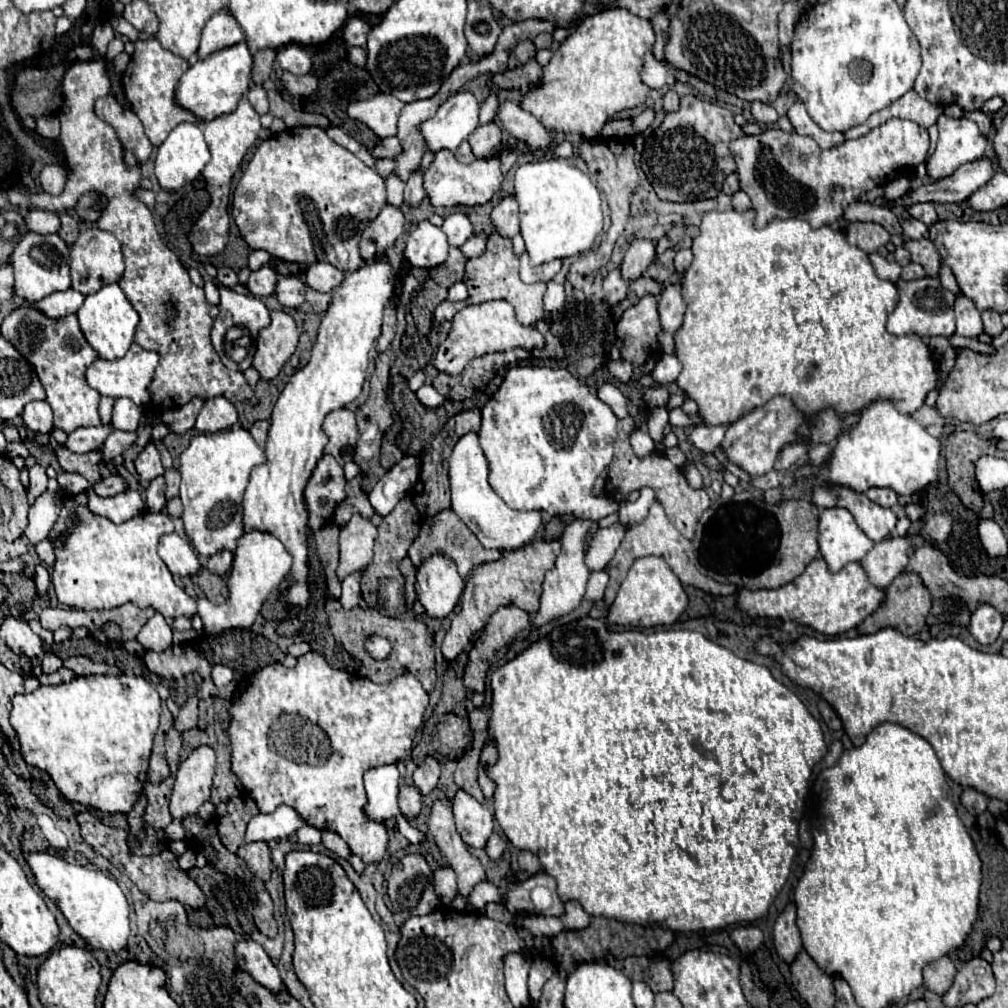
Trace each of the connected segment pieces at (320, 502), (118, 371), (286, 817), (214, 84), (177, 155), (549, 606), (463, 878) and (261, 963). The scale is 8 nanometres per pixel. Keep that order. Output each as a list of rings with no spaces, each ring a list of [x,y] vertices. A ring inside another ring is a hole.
[[[322,454],[304,488],[310,530],[320,530],[332,522],[336,506],[346,498],[344,486],[346,480],[342,466],[336,462],[334,456]]]
[[[132,344],[128,354],[118,358],[118,360],[104,360],[104,358],[98,358],[90,370],[86,370],[86,380],[88,384],[98,390],[102,396],[112,396],[112,398],[130,398],[134,400],[138,406],[146,408],[150,404],[150,392],[148,392],[148,386],[154,378],[154,370],[158,366],[158,354],[156,352],[150,352],[150,350],[144,350],[142,346],[138,344]]]
[[[282,804],[278,806],[272,814],[256,814],[246,828],[246,842],[256,842],[256,840],[272,840],[272,838],[286,838],[292,832],[296,832],[300,826],[304,824],[304,820],[300,818],[300,814]]]
[[[246,42],[218,50],[218,52],[210,54],[208,58],[198,60],[194,66],[190,66],[184,72],[184,76],[178,82],[176,102],[182,108],[194,112],[204,122],[214,120],[214,118],[234,110],[234,106],[238,106],[240,98],[250,88],[250,72],[252,72],[252,54],[250,54]]]
[[[180,122],[178,126],[174,126],[174,130],[168,134],[168,138],[158,146],[156,168],[154,168],[156,178],[162,188],[178,190],[184,184],[190,184],[200,174],[200,170],[208,164],[208,160],[210,160],[210,152],[204,142],[202,128],[196,124],[190,124],[190,122]]]
[[[574,520],[562,534],[560,544],[562,544],[562,552],[556,558],[556,566],[546,574],[544,578],[544,586],[542,586],[542,596],[540,596],[540,608],[538,614],[532,622],[532,626],[540,628],[568,612],[572,612],[574,608],[580,606],[584,592],[586,592],[586,584],[590,578],[590,570],[584,564],[584,552],[586,552],[586,534],[590,530],[590,520]]]
[[[438,800],[432,806],[428,828],[444,854],[446,862],[458,876],[458,890],[462,896],[468,896],[470,890],[480,882],[486,880],[486,870],[476,856],[470,854],[468,846],[462,842],[460,834],[456,832],[452,810],[446,800]]]
[[[244,940],[236,944],[236,958],[238,968],[248,972],[256,982],[266,986],[272,992],[280,992],[284,988],[282,978],[278,974],[278,968],[272,964],[266,950],[252,940]]]

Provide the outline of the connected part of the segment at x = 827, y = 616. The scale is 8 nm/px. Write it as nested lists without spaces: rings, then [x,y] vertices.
[[[822,558],[812,560],[806,570],[794,578],[792,582],[774,588],[774,590],[746,590],[742,588],[738,592],[738,608],[748,612],[748,616],[766,616],[766,618],[782,618],[782,620],[794,620],[798,624],[810,626],[812,630],[836,636],[842,632],[848,632],[850,628],[856,628],[866,616],[870,616],[880,604],[882,604],[882,590],[876,590],[872,586],[858,562],[852,562],[844,566],[838,574],[832,574]]]

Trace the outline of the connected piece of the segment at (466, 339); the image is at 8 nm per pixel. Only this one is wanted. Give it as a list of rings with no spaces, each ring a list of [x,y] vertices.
[[[502,300],[482,302],[476,306],[466,306],[452,318],[450,334],[438,346],[434,366],[438,372],[454,376],[454,374],[460,374],[474,356],[484,356],[490,352],[504,352],[512,348],[532,350],[532,348],[542,348],[542,346],[544,346],[542,334],[532,326],[522,326],[514,318],[514,308],[508,302],[502,302]]]

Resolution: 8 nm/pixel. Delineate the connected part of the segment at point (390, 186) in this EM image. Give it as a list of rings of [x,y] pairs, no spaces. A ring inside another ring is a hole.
[[[388,174],[386,182],[386,194],[388,194],[388,202],[394,202],[394,206],[402,206],[402,194],[404,194],[404,182],[398,178],[398,174]]]

